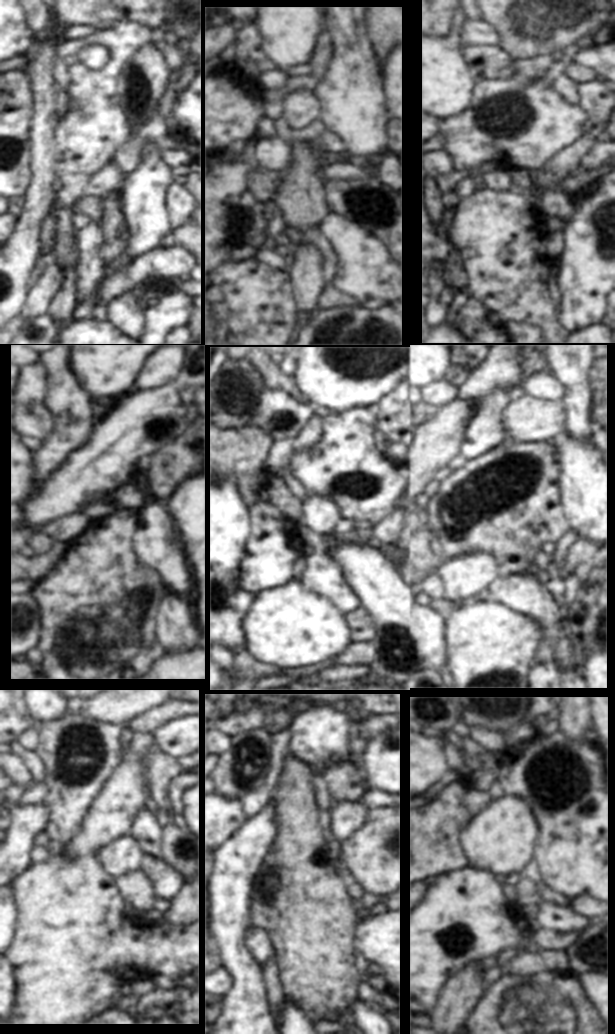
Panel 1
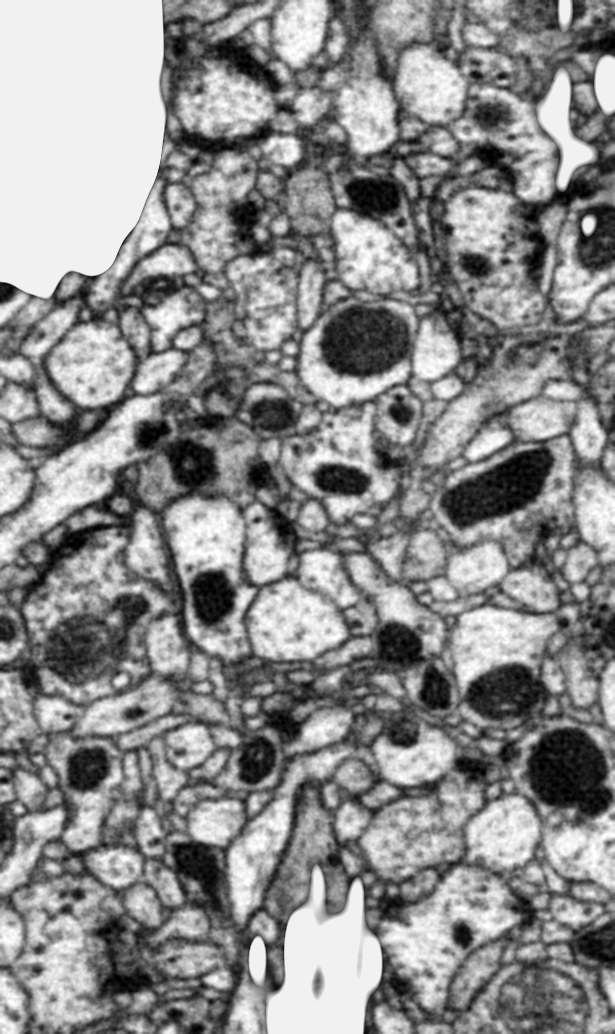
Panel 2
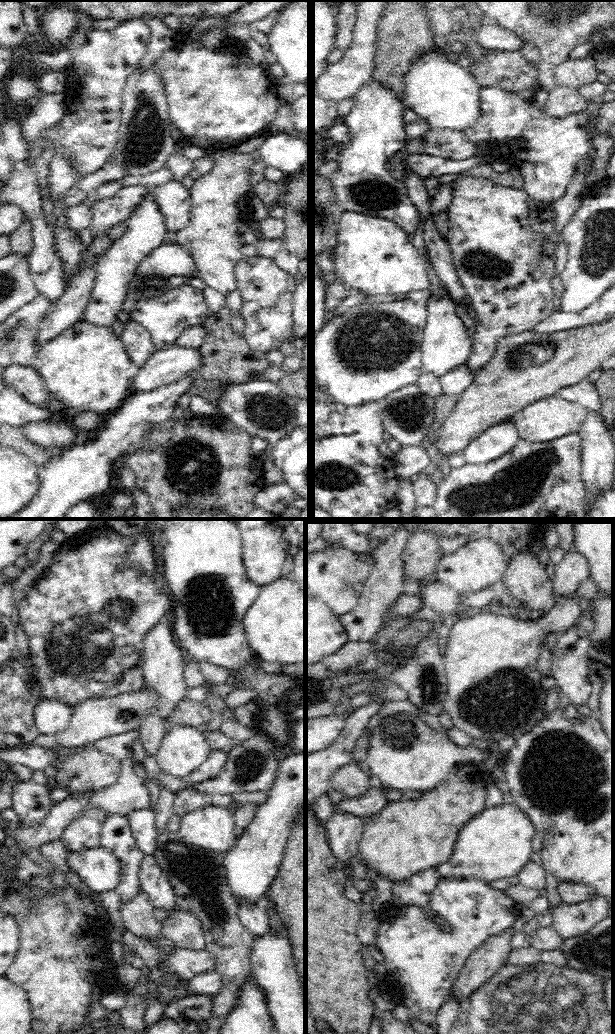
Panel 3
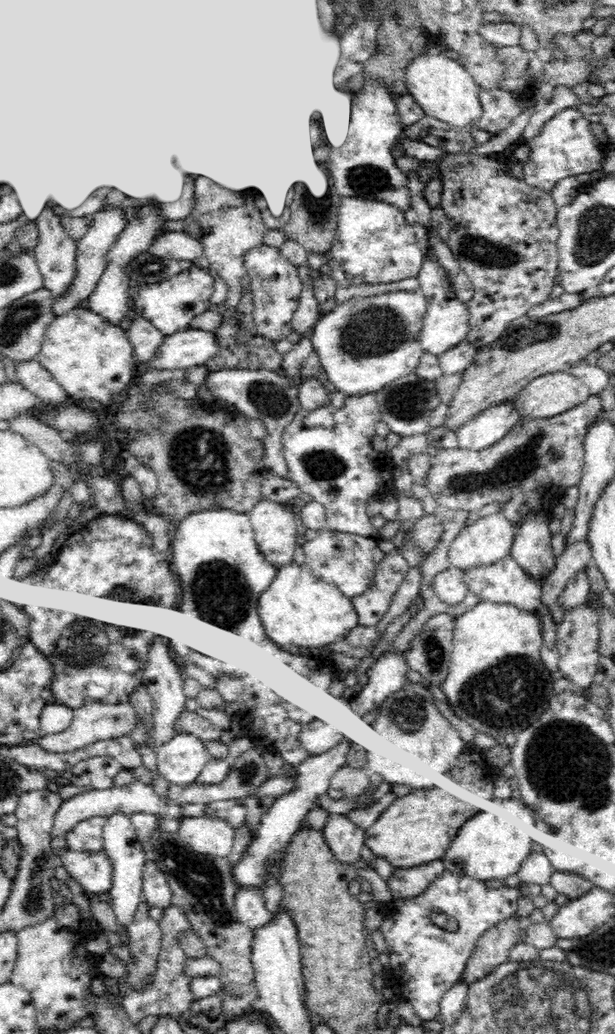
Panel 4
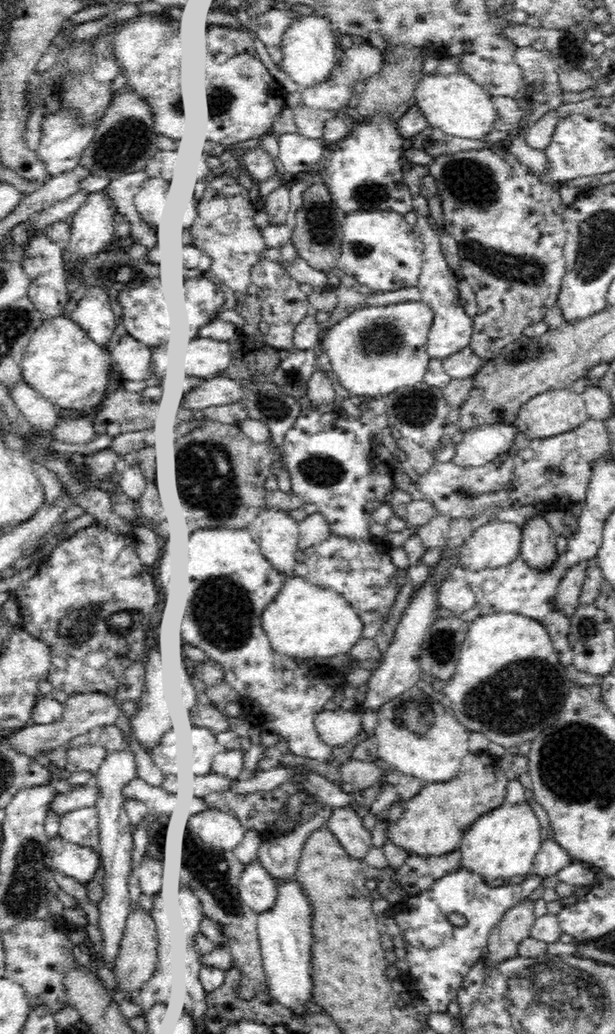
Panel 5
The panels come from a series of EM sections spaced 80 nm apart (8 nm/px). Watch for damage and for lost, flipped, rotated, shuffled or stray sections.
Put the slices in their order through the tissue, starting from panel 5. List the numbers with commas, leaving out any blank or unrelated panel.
5, 4, 3, 2, 1

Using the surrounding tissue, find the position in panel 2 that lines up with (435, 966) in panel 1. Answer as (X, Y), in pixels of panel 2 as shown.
(442, 959)

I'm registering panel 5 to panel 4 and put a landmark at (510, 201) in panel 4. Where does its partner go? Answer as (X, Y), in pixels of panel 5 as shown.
(515, 207)

